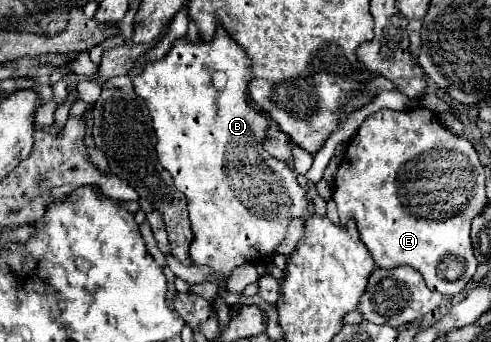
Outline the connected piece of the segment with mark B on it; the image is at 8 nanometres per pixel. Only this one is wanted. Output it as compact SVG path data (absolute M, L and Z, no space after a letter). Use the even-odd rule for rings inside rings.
M224 28L216 30L212 42L190 44L186 38L176 40L166 58L148 62L144 72L134 78L136 94L144 98L152 114L158 138L158 160L172 174L176 188L188 200L194 232L190 256L196 266L212 266L222 276L230 276L230 272L244 262L255 262L272 254L284 240L290 218L306 218L310 212L306 192L296 182L290 168L262 150L264 130L270 122L246 102L250 78L252 74L246 52L226 34Z

